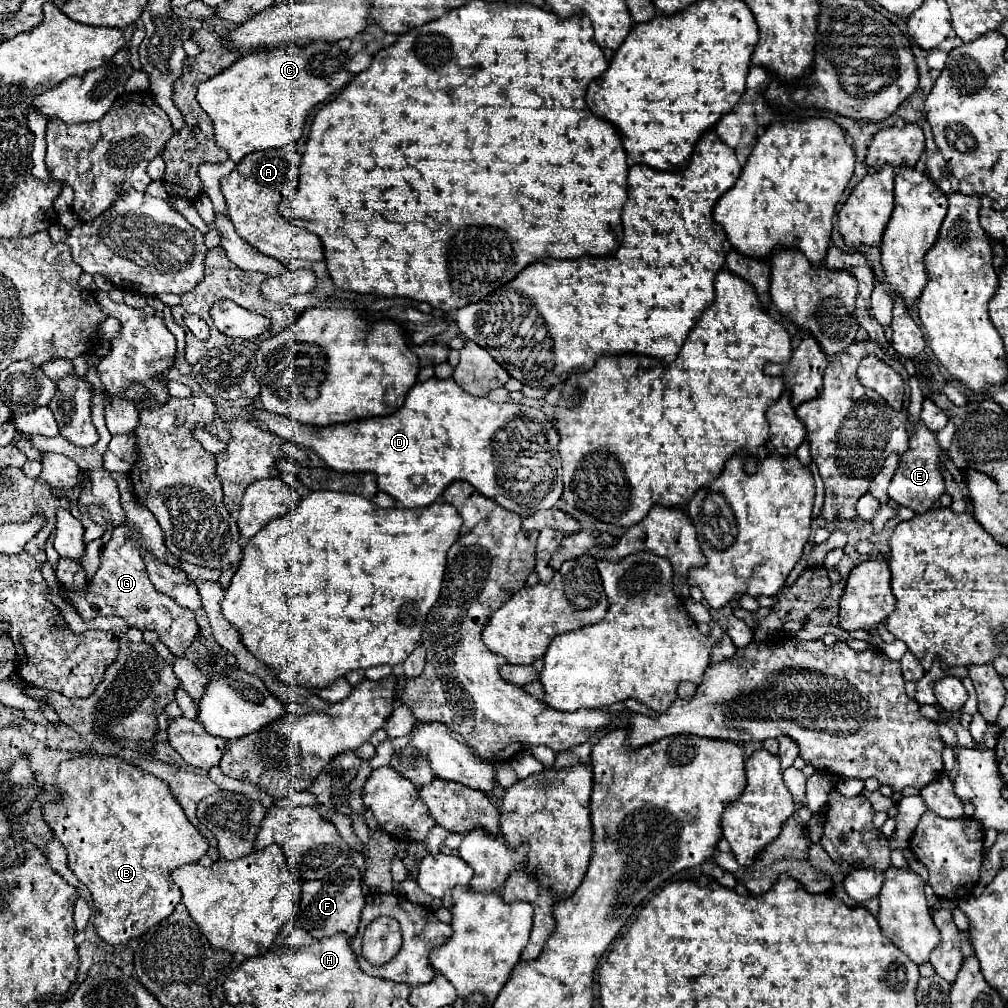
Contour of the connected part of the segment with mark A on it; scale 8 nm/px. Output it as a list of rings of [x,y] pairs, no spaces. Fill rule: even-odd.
[[[277,148],[265,152],[253,152],[235,170],[221,180],[221,192],[227,200],[227,214],[235,230],[259,252],[271,256],[279,262],[299,258],[299,260],[323,260],[323,244],[317,234],[307,228],[291,224],[279,212],[279,202],[283,196],[295,192],[299,182],[299,162],[301,154],[293,148]]]

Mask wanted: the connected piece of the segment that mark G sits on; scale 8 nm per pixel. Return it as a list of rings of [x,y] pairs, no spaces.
[[[137,500],[123,504],[125,524],[115,528],[113,538],[109,544],[101,548],[101,566],[95,572],[93,580],[85,588],[85,592],[69,590],[77,612],[85,618],[99,618],[99,616],[121,616],[129,626],[139,630],[155,630],[159,640],[177,656],[185,656],[193,640],[199,636],[199,626],[195,622],[195,614],[187,608],[181,608],[171,596],[159,592],[153,582],[149,580],[145,568],[145,554],[165,562],[165,564],[181,564],[175,554],[165,548],[165,534],[153,514],[141,506]]]

